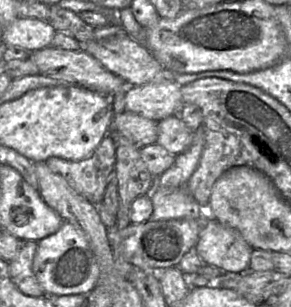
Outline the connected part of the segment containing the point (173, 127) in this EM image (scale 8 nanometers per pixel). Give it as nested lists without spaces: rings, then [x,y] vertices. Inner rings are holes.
[[[170,116],[157,122],[156,144],[174,155],[187,150],[192,143],[193,131],[178,116]]]

